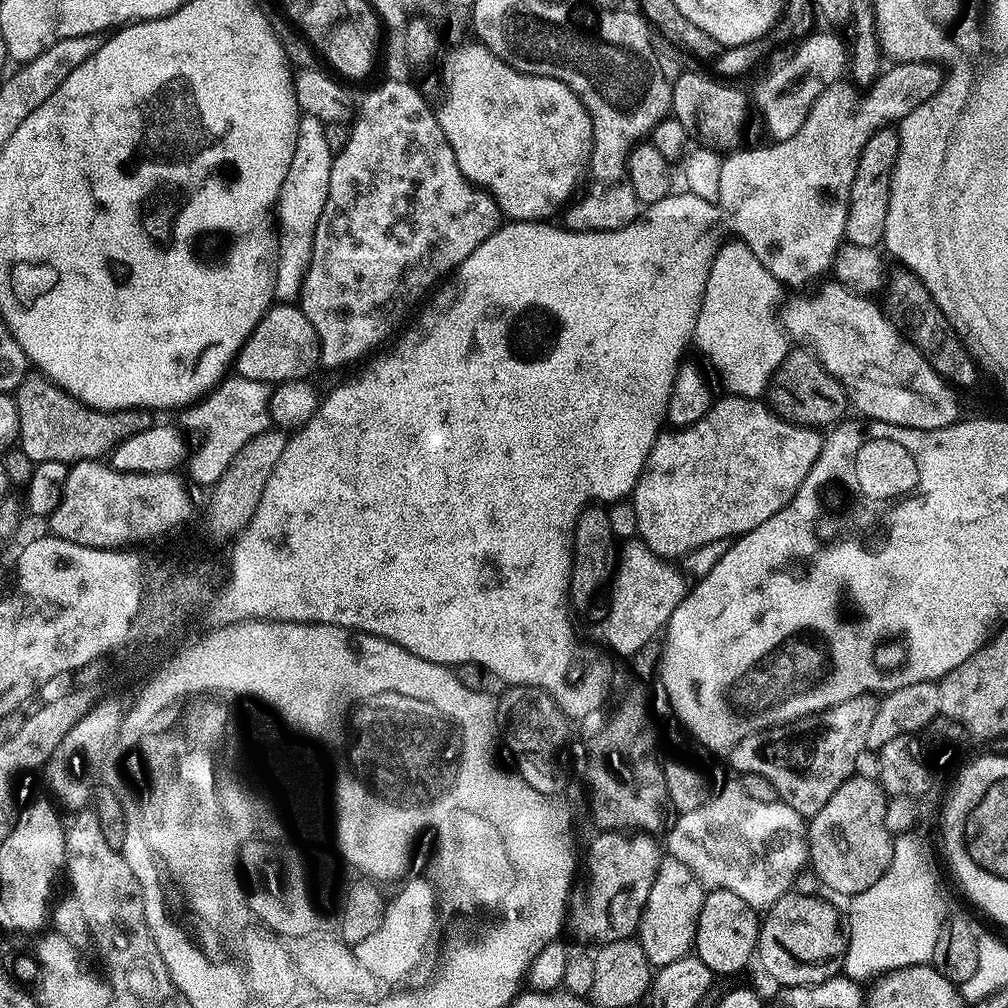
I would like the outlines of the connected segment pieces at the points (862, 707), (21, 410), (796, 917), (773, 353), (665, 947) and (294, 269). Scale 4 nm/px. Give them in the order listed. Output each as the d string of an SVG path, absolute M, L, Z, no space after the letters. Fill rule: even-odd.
M872 694L850 698L839 704L831 714L825 715L824 724L817 728L808 718L794 720L791 724L777 724L775 735L788 740L788 744L779 744L772 740L771 731L761 730L735 749L736 757L732 760L732 768L736 774L753 772L770 778L781 801L787 796L796 796L796 813L805 818L811 817L818 810L822 810L822 806L830 802L834 790L838 790L838 786L844 784L857 771L856 759L860 752L865 751L866 734L870 730L870 722L874 722L877 703L877 697ZM824 784L828 784L828 788L824 788ZM808 792L816 796L812 804L804 800Z
M30 374L25 378L16 387L14 399L18 410L18 426L20 427L18 446L24 451L26 458L30 458L35 465L42 462L62 462L71 466L83 460L103 461L119 444L126 442L126 438L151 428L154 423L153 413L148 410L91 408L88 404L83 404L81 400L75 400L68 392L63 392L55 382L43 374Z
M790 891L782 898L778 898L778 902L774 902L774 906L767 909L763 917L760 926L758 964L760 960L761 966L777 980L777 985L797 988L808 984L821 984L843 969L846 932L842 927L842 912L821 896L820 894L807 896Z
M739 242L721 243L710 266L710 278L706 278L706 294L698 310L694 344L720 371L720 380L728 387L725 389L731 395L763 397L773 373L788 357L790 340L778 319L778 305L782 300L780 291L780 281L774 278L774 274L770 274L770 270L766 270L766 266L762 266L762 262L758 262L758 258L754 258L754 250Z
M665 855L656 870L648 897L640 910L638 942L653 969L689 955L696 942L696 923L706 889L695 874L673 856Z
M301 115L298 138L294 142L294 158L290 158L290 170L282 182L280 196L274 209L278 221L278 255L276 258L276 295L280 302L292 302L302 290L306 270L314 250L314 230L318 230L318 218L322 218L322 206L330 194L330 166L333 152L326 142L324 123L313 116Z

